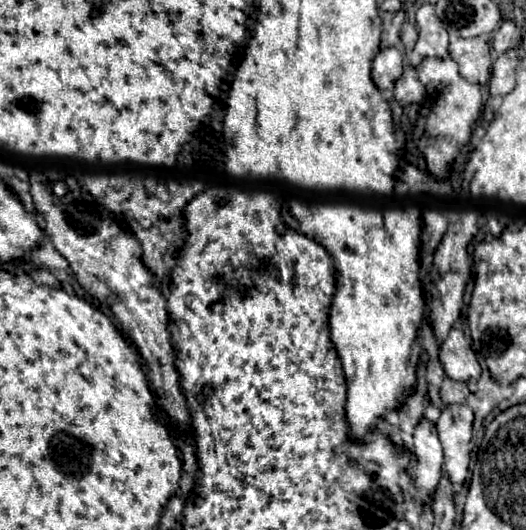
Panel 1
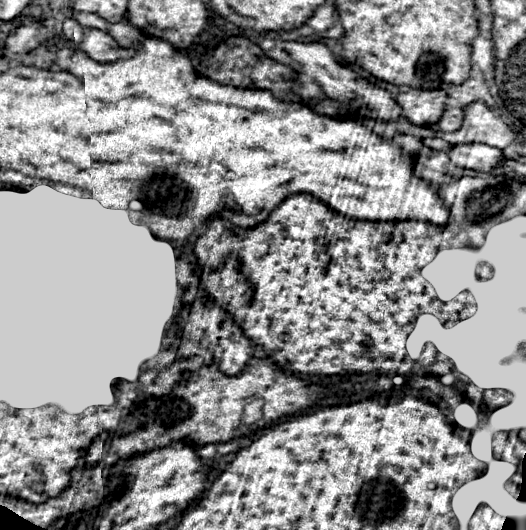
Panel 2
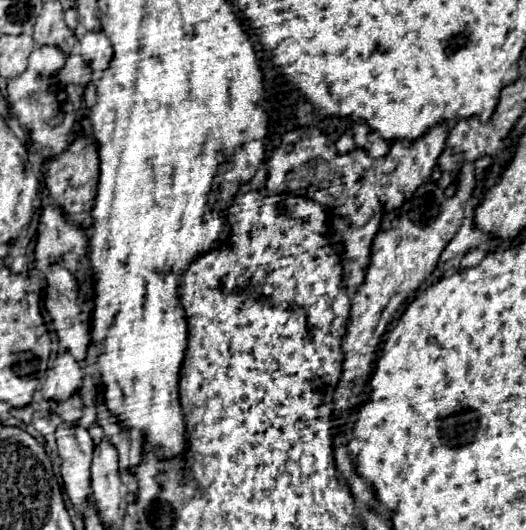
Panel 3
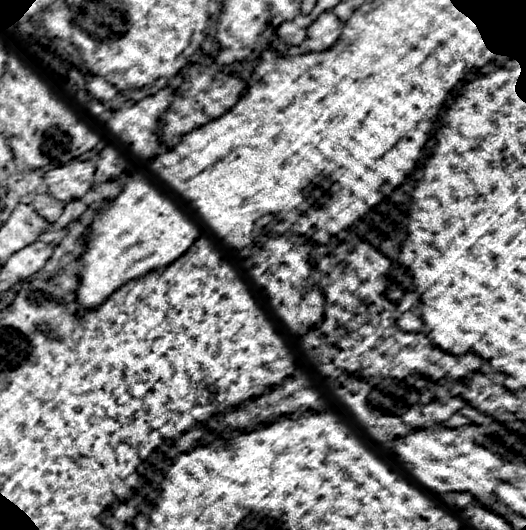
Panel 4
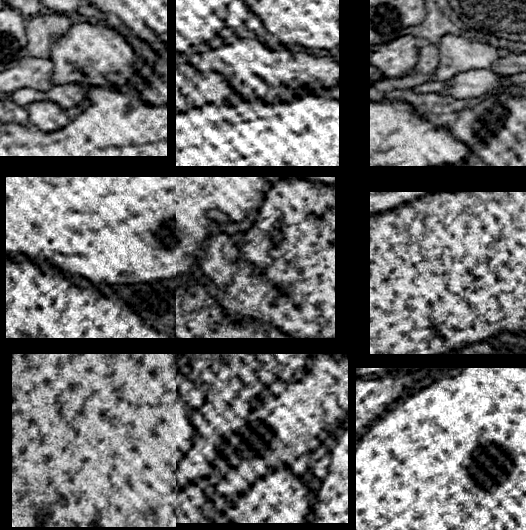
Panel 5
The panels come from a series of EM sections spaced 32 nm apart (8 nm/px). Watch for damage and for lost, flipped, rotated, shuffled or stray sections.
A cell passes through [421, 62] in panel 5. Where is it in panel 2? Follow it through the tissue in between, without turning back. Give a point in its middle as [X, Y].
[452, 120]

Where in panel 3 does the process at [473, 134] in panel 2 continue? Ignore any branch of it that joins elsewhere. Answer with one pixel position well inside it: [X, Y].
[75, 448]

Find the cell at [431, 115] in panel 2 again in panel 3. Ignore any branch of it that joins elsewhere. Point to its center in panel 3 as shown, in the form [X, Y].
[64, 378]

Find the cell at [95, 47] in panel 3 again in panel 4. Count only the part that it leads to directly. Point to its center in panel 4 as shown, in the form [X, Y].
[324, 30]

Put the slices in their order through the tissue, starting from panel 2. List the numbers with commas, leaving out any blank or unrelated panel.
2, 5, 4, 1, 3

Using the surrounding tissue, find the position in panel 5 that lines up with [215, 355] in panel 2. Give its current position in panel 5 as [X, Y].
[274, 370]

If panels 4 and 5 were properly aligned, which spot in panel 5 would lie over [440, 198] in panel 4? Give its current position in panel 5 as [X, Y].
[95, 322]

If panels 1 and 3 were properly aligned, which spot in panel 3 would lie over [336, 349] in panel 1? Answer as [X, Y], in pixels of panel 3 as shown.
[184, 357]

